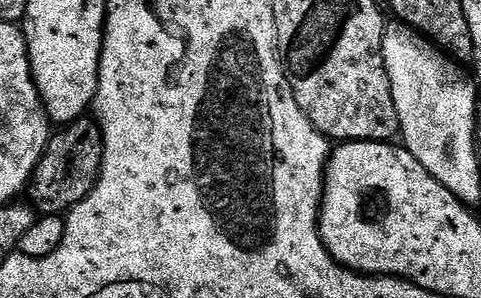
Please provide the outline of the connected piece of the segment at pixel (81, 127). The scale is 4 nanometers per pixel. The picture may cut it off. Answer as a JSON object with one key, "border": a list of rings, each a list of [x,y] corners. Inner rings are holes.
{"border":[[[92,116],[80,117],[78,121],[58,128],[55,135],[50,136],[49,146],[43,151],[37,164],[37,170],[33,172],[33,180],[27,189],[27,197],[30,197],[28,200],[31,202],[32,208],[41,215],[68,214],[70,209],[79,204],[97,186],[97,180],[101,178],[102,163],[103,139],[101,138],[101,129]]]}

